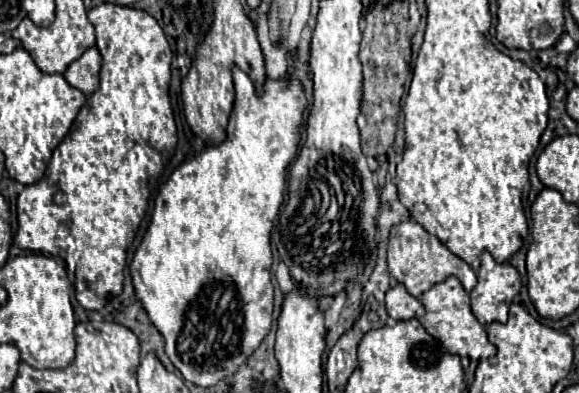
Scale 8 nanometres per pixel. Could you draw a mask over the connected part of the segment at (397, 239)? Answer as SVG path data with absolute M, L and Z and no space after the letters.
M415 220L391 226L391 230L389 230L389 242L387 242L387 266L389 266L391 276L397 282L405 284L405 288L415 298L421 298L423 292L427 292L435 284L447 280L449 276L459 278L459 282L463 284L463 288L467 292L471 292L473 286L475 286L475 282L477 282L477 276L471 270L471 266L465 260L461 260L459 256L455 256L437 236L429 234Z

